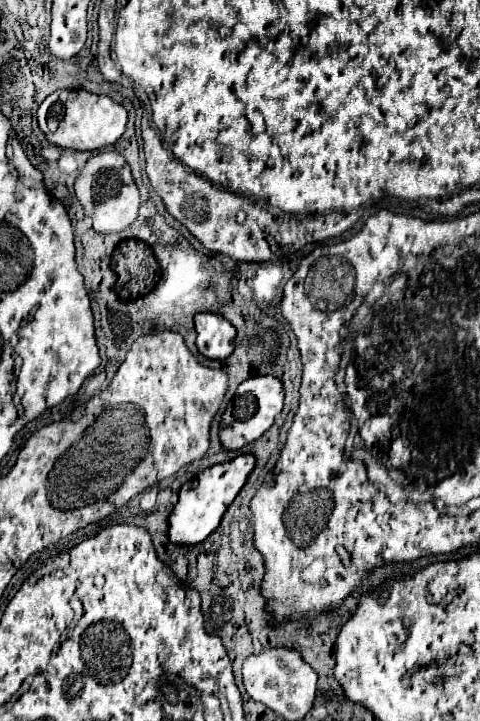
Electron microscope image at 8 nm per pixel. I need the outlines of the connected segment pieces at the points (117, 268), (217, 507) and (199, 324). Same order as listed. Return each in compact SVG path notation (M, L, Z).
M135 239L117 245L111 257L111 269L117 275L115 293L125 301L147 295L159 281L159 263L151 247Z
M243 453L231 461L213 465L201 471L191 481L187 481L181 487L179 501L173 507L171 517L169 517L169 541L181 543L181 545L195 545L195 543L205 541L219 527L223 513L233 503L233 499L239 495L249 475L253 473L253 469L255 469L255 457L251 453Z
M217 313L195 315L197 349L209 359L227 359L235 347L235 327Z

